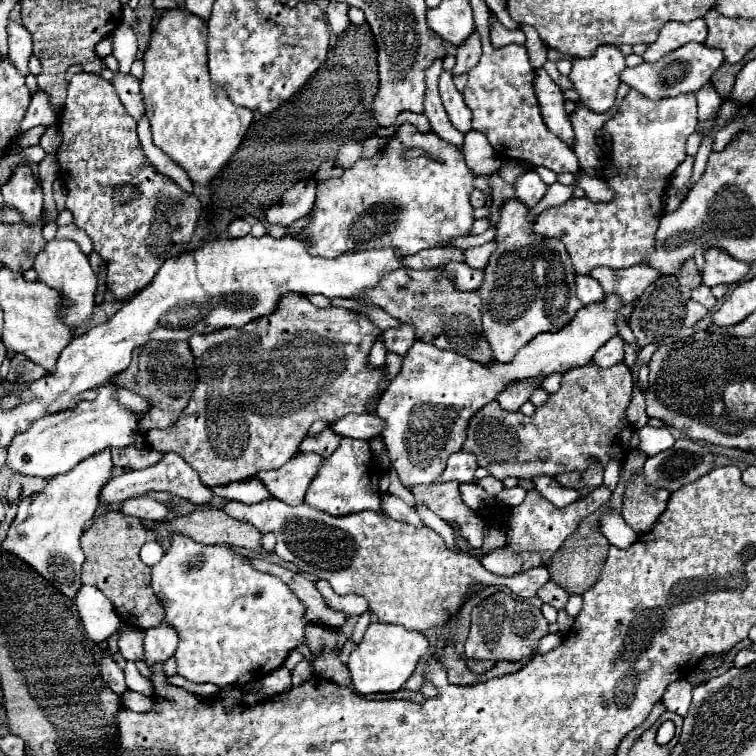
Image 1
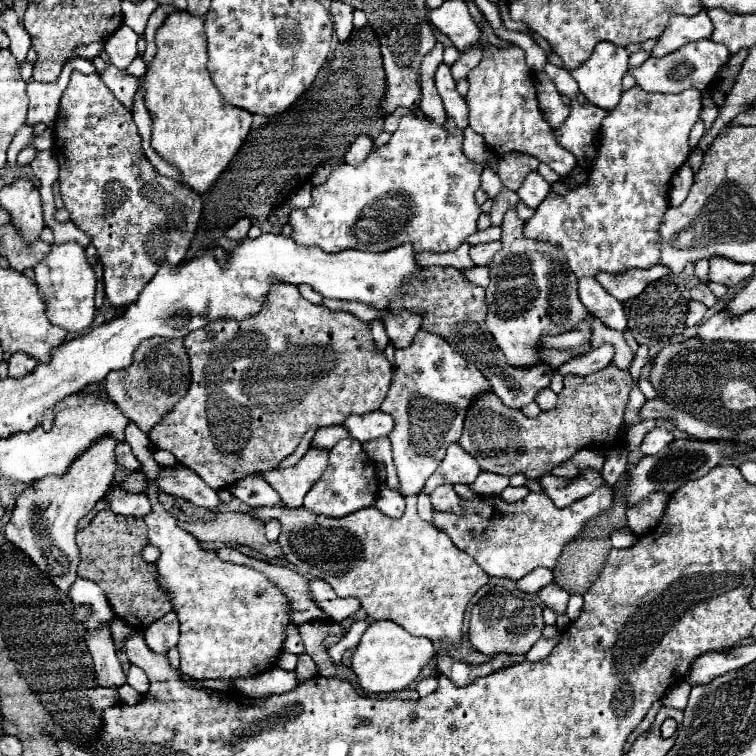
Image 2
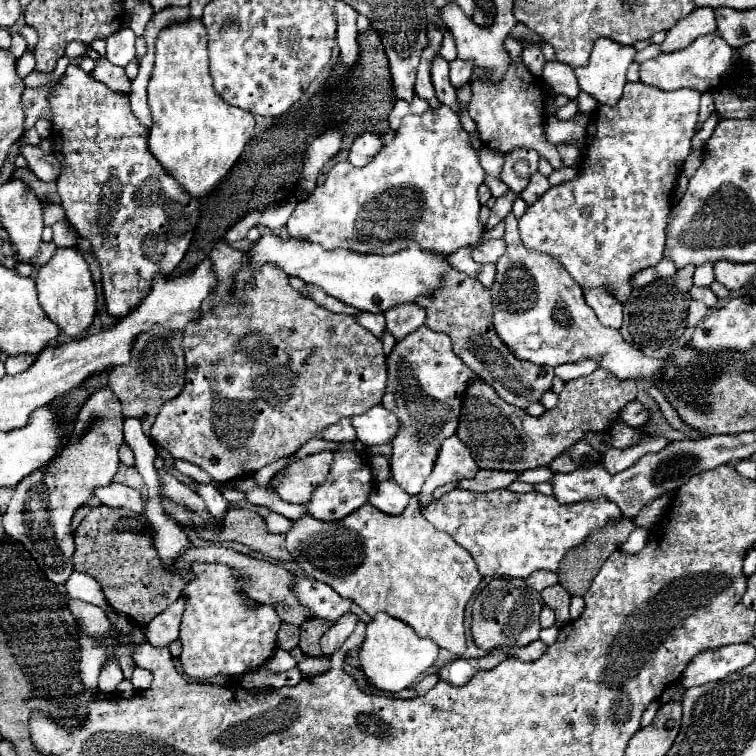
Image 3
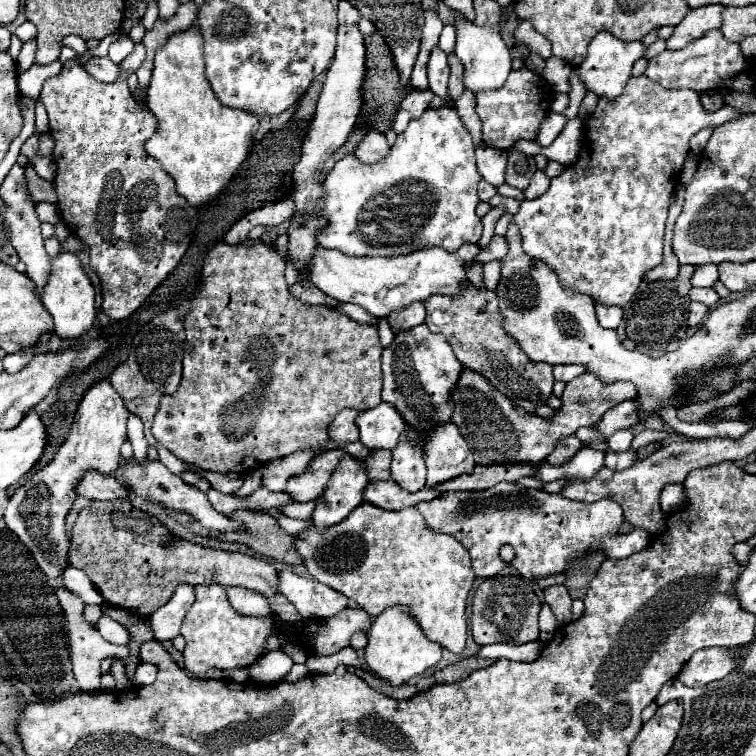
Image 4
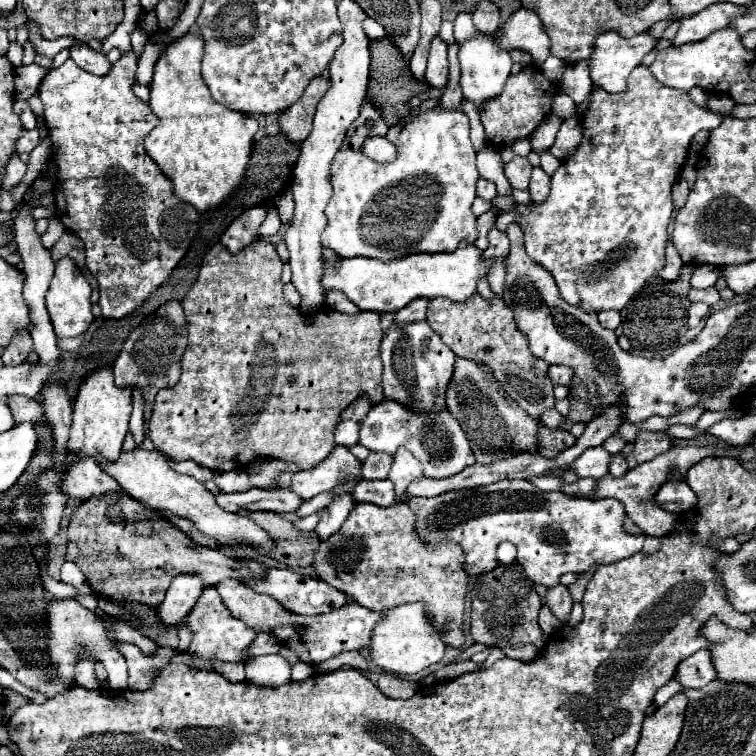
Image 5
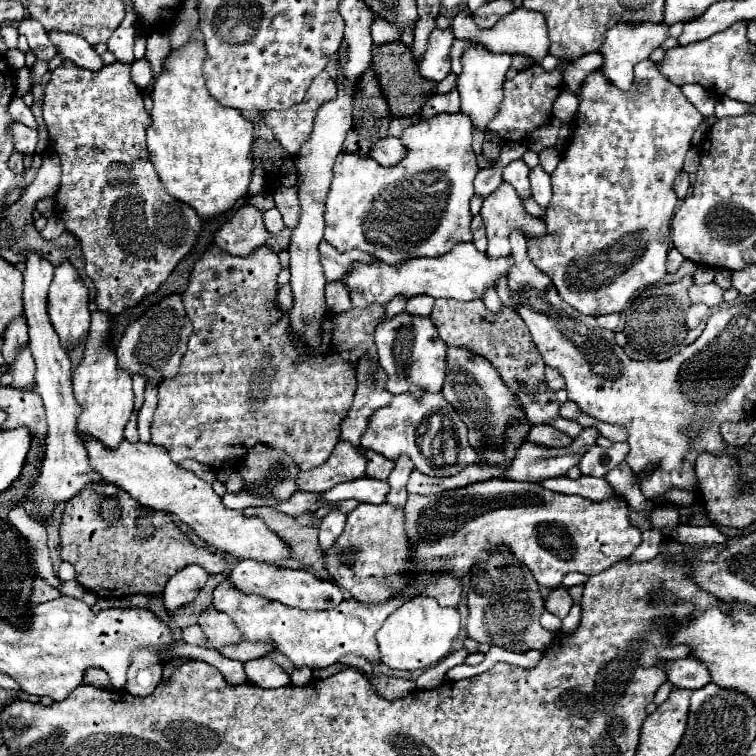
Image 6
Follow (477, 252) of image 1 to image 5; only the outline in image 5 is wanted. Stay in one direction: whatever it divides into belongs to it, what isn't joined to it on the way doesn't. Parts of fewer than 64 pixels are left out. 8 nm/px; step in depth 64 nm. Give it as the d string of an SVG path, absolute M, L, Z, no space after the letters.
M496 224L490 228L488 240L490 240L490 246L484 250L484 256L488 256L490 260L508 256L508 236L504 230L498 230Z

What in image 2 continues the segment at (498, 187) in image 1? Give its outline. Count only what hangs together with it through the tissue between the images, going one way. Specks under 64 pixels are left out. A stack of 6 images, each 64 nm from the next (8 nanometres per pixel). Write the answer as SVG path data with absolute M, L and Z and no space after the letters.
M504 188L496 198L494 198L494 206L490 210L490 218L492 218L492 224L494 226L500 226L502 224L502 216L506 214L506 210L510 210L512 206L518 204L518 194Z

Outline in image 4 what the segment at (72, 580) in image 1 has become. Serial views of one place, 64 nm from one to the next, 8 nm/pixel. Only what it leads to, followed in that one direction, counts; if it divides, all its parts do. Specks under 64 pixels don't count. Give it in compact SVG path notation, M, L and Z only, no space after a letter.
M108 378L92 384L80 400L70 434L60 446L54 460L48 466L40 468L32 478L22 480L20 488L14 492L6 506L6 526L30 548L40 570L50 578L60 576L60 572L68 566L68 538L64 530L64 518L76 498L76 482L86 470L100 470L104 474L112 474L118 470L120 446L126 440L128 416L130 412L122 396L118 396Z

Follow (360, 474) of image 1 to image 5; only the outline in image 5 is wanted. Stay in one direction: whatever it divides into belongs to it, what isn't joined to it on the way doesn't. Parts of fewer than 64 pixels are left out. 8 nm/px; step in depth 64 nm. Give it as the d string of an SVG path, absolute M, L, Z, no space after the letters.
M360 478L336 486L336 496L334 496L334 500L320 512L320 522L318 522L318 526L316 526L316 534L318 534L318 538L320 538L322 542L328 540L332 534L336 534L336 532L342 528L344 520L348 518L350 510L354 508L356 502L352 500L350 492L352 492L352 488L354 488L354 484L356 484L358 480L360 480Z

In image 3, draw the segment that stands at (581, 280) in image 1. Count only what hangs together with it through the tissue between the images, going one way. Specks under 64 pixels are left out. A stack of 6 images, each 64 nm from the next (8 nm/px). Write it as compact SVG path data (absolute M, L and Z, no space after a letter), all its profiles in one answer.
M584 292L588 304L594 308L600 324L608 328L620 328L622 324L622 304L612 300L606 292Z

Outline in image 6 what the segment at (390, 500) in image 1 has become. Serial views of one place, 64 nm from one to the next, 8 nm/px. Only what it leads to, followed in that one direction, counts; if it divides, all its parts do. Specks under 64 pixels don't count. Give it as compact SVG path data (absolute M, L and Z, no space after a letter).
M364 476L364 478L352 480L352 482L342 482L336 488L330 488L328 492L324 492L320 506L336 502L336 500L346 500L346 498L354 498L358 502L382 504L386 494L388 494L388 484L384 480Z

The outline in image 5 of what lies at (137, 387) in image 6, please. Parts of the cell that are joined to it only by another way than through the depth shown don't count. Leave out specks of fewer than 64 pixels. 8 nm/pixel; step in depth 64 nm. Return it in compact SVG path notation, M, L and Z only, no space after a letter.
M134 388L134 410L130 416L130 430L136 438L136 444L142 444L142 430L144 430L144 392L140 388Z

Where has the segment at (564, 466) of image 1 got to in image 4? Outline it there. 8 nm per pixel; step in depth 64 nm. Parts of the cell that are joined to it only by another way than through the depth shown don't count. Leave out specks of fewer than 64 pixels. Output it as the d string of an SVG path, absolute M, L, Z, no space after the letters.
M464 366L456 388L452 390L450 402L452 402L452 422L456 422L456 426L460 428L464 440L468 442L468 446L474 452L474 460L476 464L488 466L488 464L508 464L508 462L542 462L556 446L558 440L570 436L576 432L576 428L580 426L592 426L596 424L596 420L600 420L600 416L608 410L614 408L616 404L624 402L624 400L632 400L636 396L636 388L632 388L630 382L616 382L616 384L602 384L598 380L598 376L592 374L582 374L576 380L566 384L566 390L562 394L562 408L556 410L552 420L544 420L536 414L528 414L522 408L516 408L516 404L512 404L512 400L508 400L508 396L504 396L502 392L498 392L488 378L484 378L480 372L474 372L470 368Z

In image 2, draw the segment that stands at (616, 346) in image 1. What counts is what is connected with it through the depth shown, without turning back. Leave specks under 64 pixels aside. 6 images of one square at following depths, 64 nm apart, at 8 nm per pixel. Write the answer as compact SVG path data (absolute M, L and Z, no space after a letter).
M604 346L598 350L592 350L588 354L582 354L578 358L572 358L570 362L562 364L558 372L562 376L588 376L604 366L608 366L612 360L612 346Z

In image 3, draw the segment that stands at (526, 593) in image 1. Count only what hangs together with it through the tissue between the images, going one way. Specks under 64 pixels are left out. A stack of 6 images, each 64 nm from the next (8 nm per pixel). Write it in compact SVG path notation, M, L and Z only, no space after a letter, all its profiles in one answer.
M538 570L532 576L526 578L526 584L538 592L542 592L546 586L552 586L558 582L558 574L556 572L546 572L546 570Z

